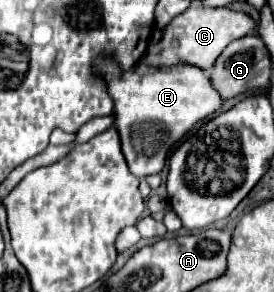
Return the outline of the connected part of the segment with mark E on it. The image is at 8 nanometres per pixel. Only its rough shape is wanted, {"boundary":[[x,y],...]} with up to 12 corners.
{"boundary":[[98,59],[138,179],[224,103],[178,63],[122,73]]}

